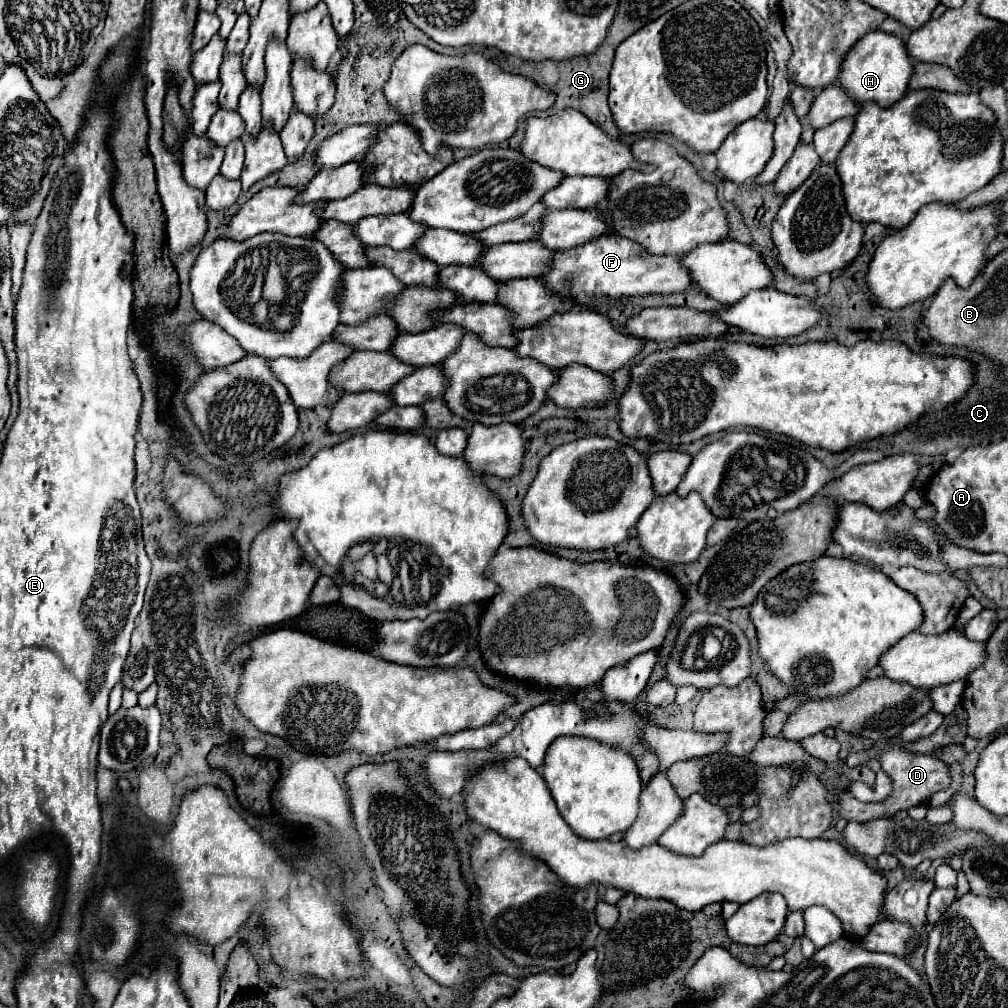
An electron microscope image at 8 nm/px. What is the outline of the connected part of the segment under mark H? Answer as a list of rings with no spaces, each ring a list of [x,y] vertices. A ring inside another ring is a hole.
[[[874,30],[862,36],[862,40],[850,48],[846,60],[842,60],[842,76],[838,78],[838,86],[844,88],[856,104],[878,102],[878,106],[888,108],[908,92],[910,74],[912,62],[904,48],[904,42],[894,34]]]

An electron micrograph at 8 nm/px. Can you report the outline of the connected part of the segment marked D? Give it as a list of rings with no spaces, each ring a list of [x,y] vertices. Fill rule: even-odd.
[[[888,746],[882,754],[880,754],[880,764],[882,764],[882,770],[890,774],[892,782],[894,782],[894,794],[890,798],[886,798],[884,802],[860,802],[856,800],[848,790],[844,790],[842,794],[834,796],[838,800],[838,814],[844,816],[846,820],[856,820],[856,822],[868,822],[868,820],[874,820],[874,818],[882,818],[882,816],[892,816],[900,810],[908,810],[916,804],[922,804],[926,798],[930,798],[934,792],[938,790],[944,790],[950,786],[950,774],[948,774],[948,766],[938,760],[936,756],[932,754],[914,754],[914,752],[908,752],[906,748],[902,746]]]

